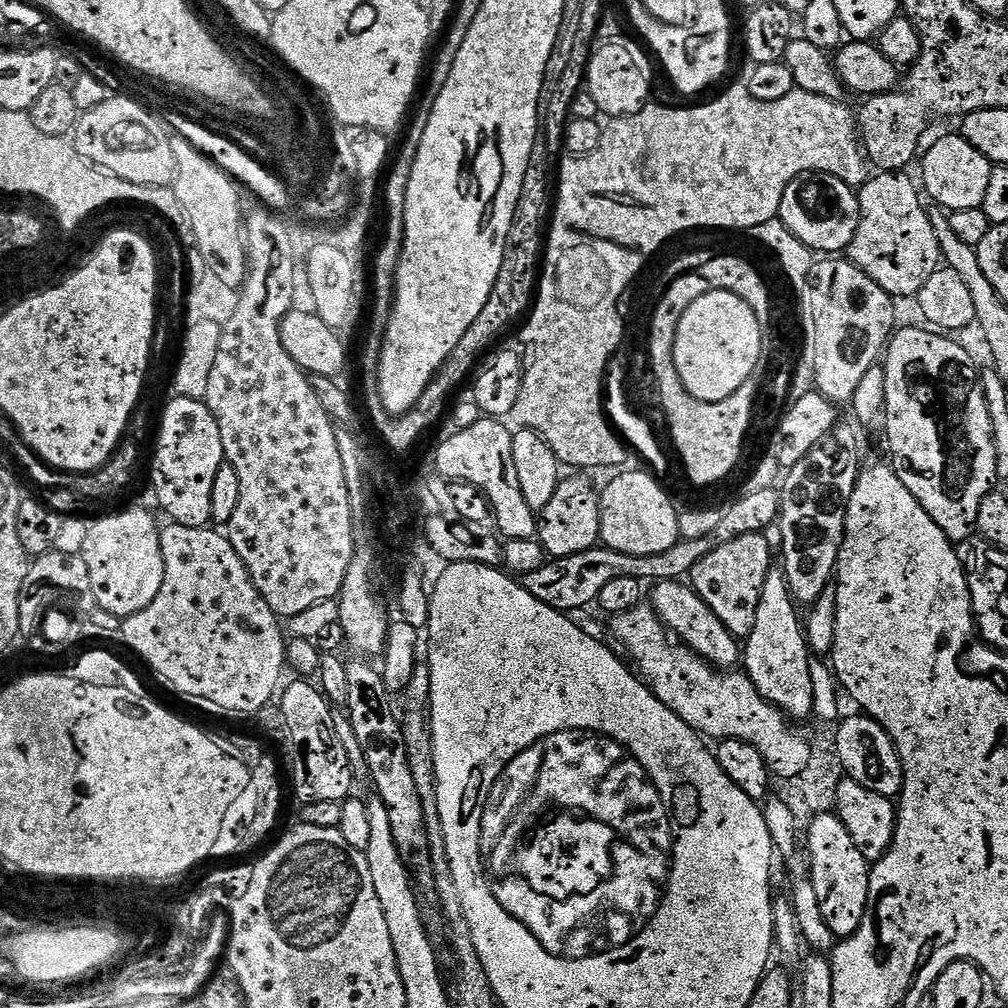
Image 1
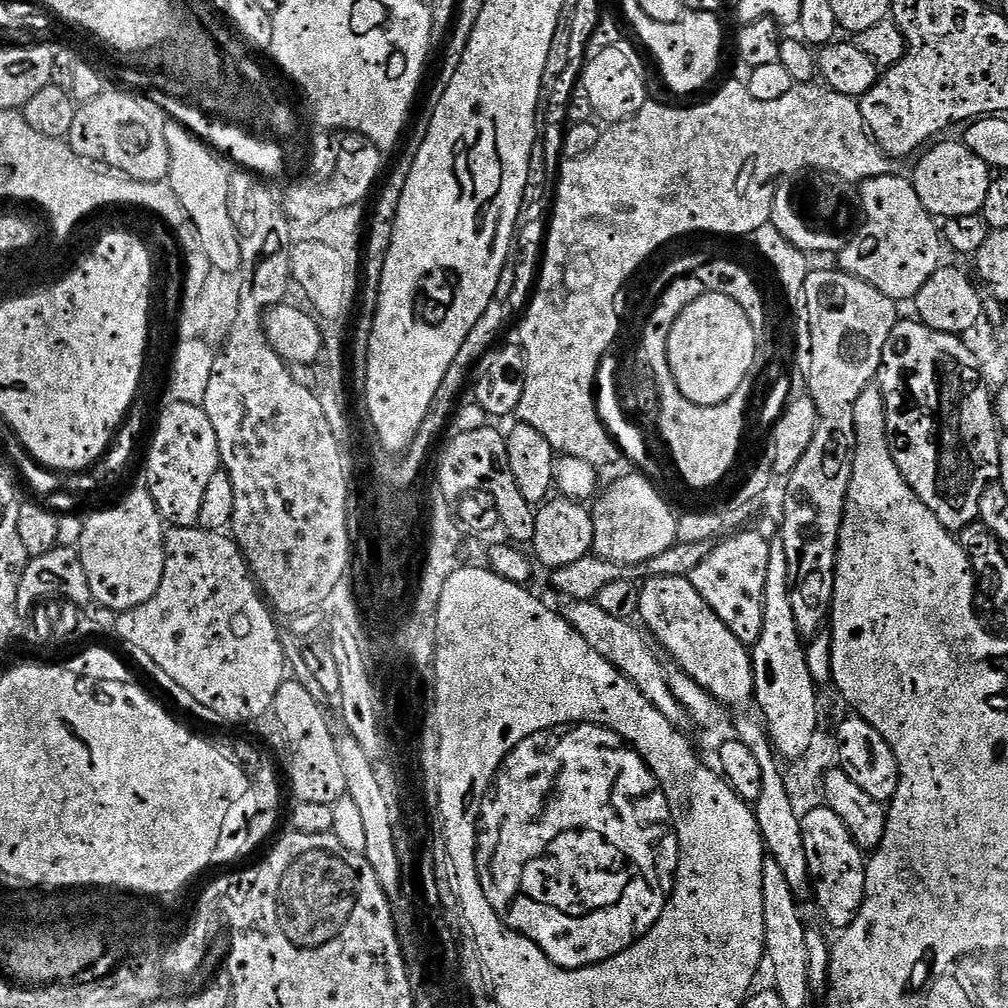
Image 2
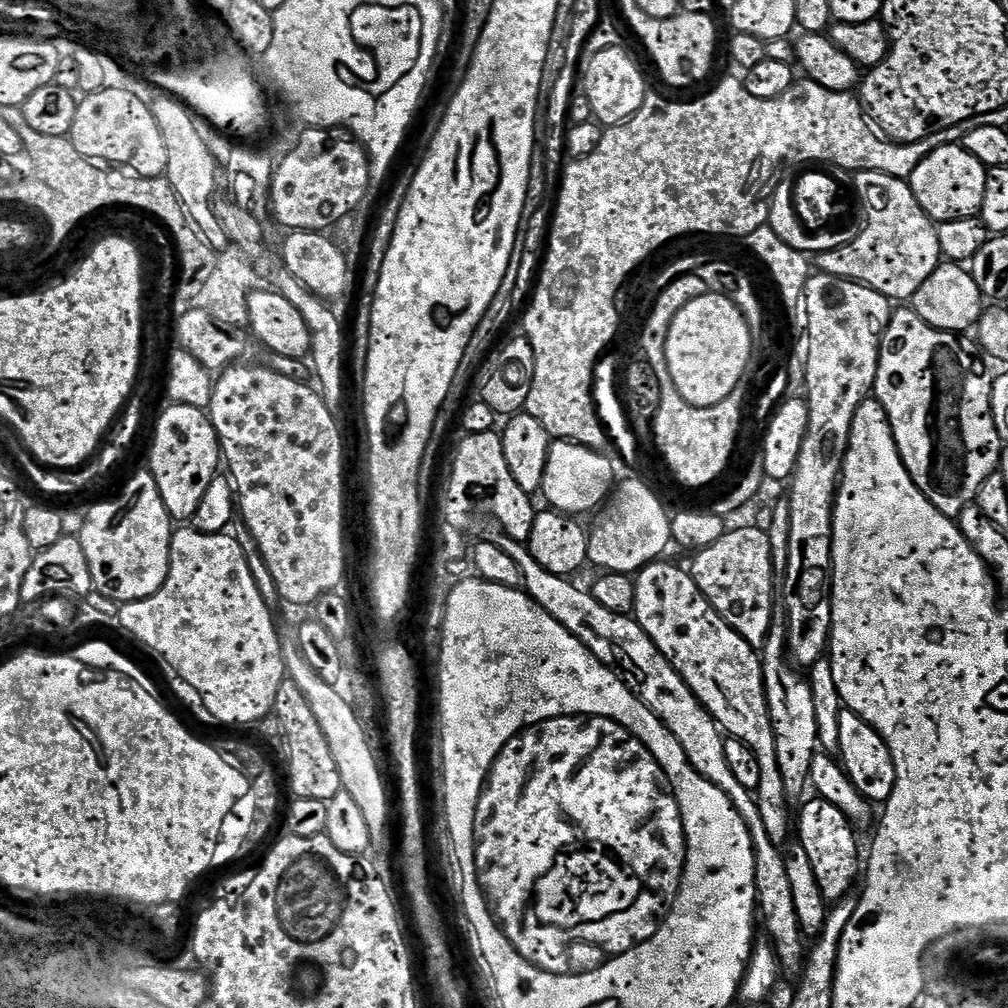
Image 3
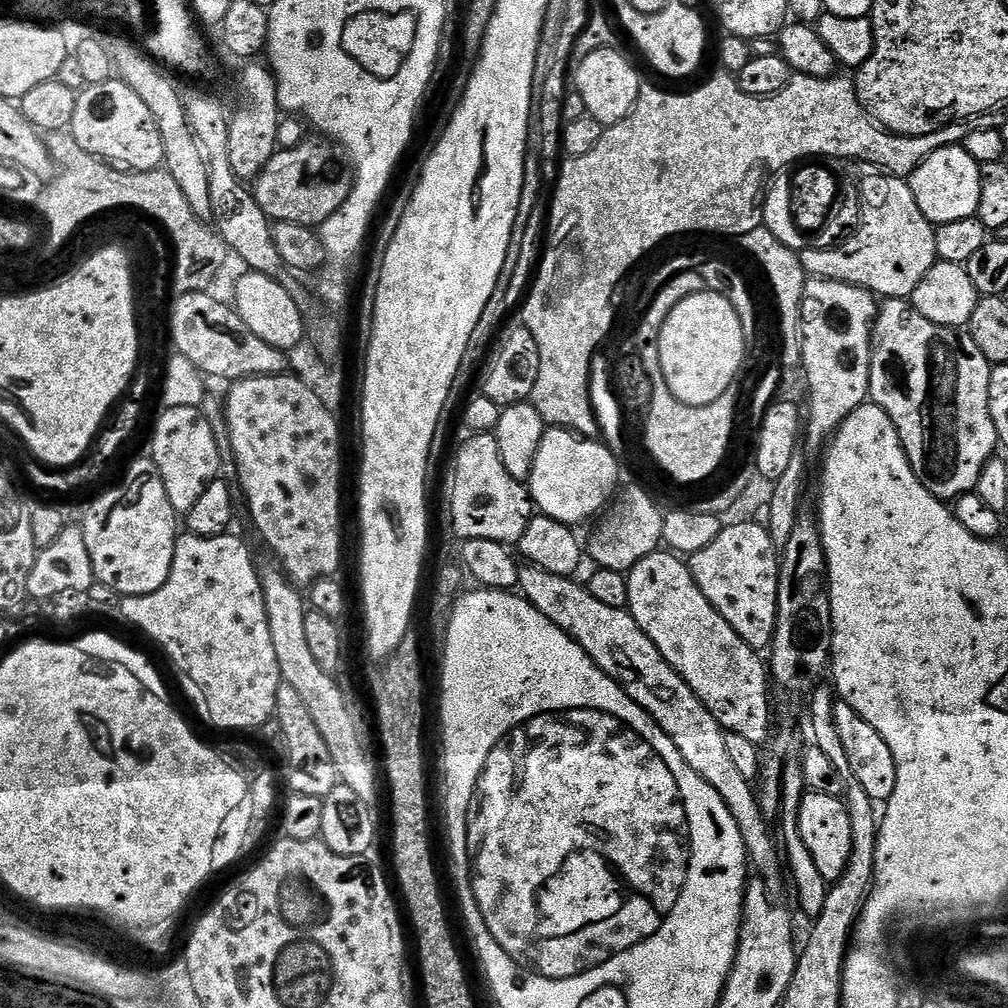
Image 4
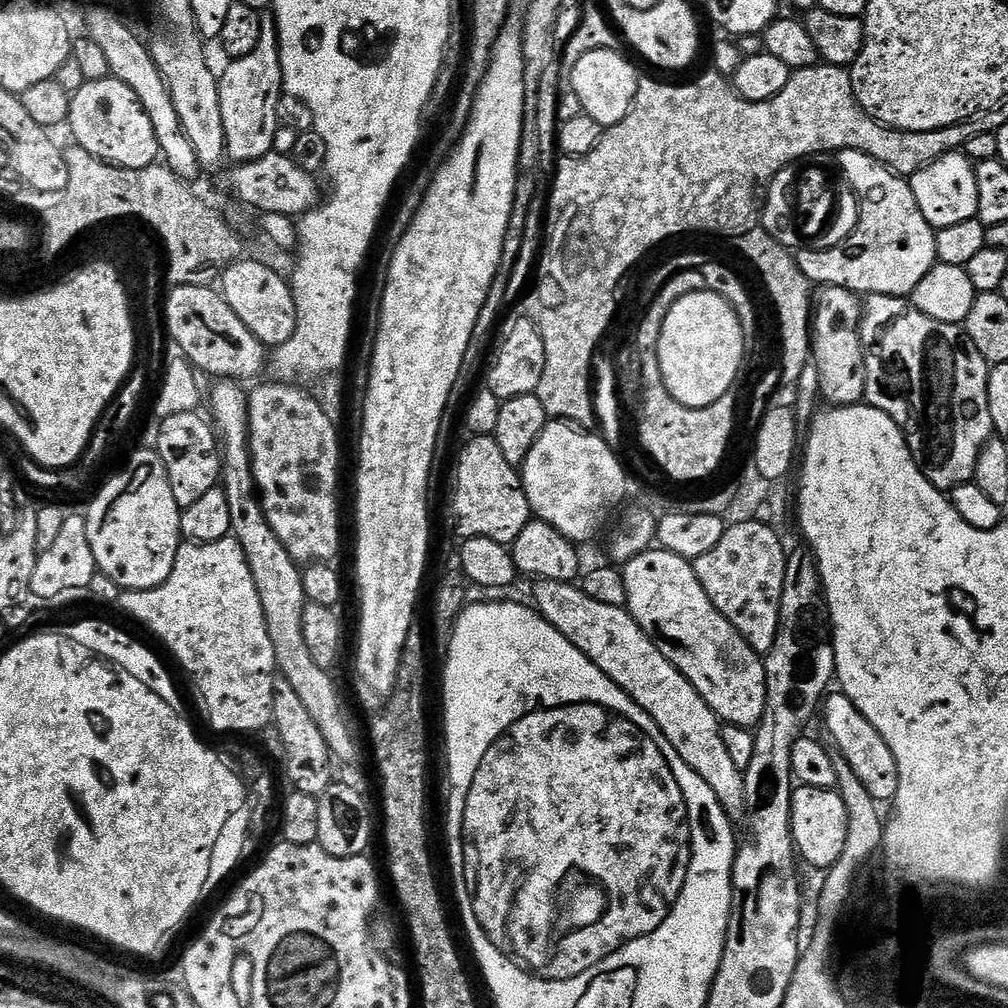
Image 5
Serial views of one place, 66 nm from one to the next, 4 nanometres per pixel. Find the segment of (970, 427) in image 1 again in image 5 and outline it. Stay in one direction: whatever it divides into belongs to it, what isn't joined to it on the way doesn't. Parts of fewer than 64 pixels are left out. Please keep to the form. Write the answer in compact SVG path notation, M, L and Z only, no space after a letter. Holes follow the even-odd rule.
M870 296L862 304L860 345L864 347L864 361L866 362L866 390L864 391L864 400L871 404L873 408L885 412L904 431L908 448L912 451L912 456L916 459L916 465L920 467L922 474L926 474L929 482L935 488L941 490L951 490L969 483L976 474L978 454L983 450L985 444L993 439L994 429L991 418L991 406L988 401L990 364L984 360L982 354L975 348L974 342L970 339L965 339L962 335L961 325L938 322L934 318L922 314L922 310L915 308L907 299L898 296Z

